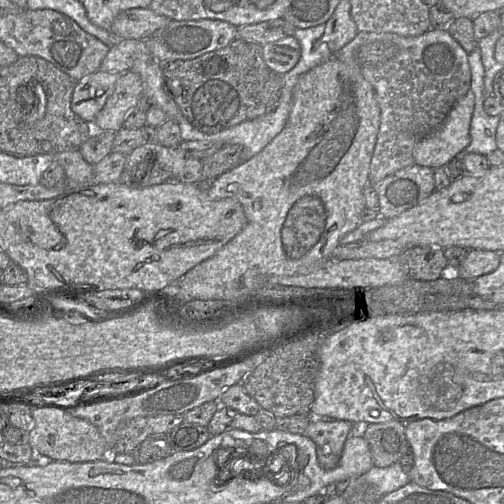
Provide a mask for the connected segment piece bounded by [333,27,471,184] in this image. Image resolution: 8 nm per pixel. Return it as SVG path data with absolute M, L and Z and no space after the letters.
M432 27L424 34L415 37L361 31L333 56L356 67L373 87L377 97L381 121L369 170L369 180L373 184L413 165L415 145L438 129L457 100L471 90L468 53L446 30Z

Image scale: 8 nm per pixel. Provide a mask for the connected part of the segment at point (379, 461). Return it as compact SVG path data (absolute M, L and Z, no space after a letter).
M399 421L371 423L363 437L367 441L374 466L387 467L399 463L409 442L405 434L405 424Z

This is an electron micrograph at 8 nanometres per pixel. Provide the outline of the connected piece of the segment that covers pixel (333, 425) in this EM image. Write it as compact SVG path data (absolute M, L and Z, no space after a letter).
M312 418L304 435L316 444L318 462L324 470L338 465L353 425L347 420Z

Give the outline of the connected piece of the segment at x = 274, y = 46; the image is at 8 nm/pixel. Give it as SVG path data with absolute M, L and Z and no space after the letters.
M293 36L263 46L265 63L270 69L281 75L290 71L298 63L300 56L300 44Z

